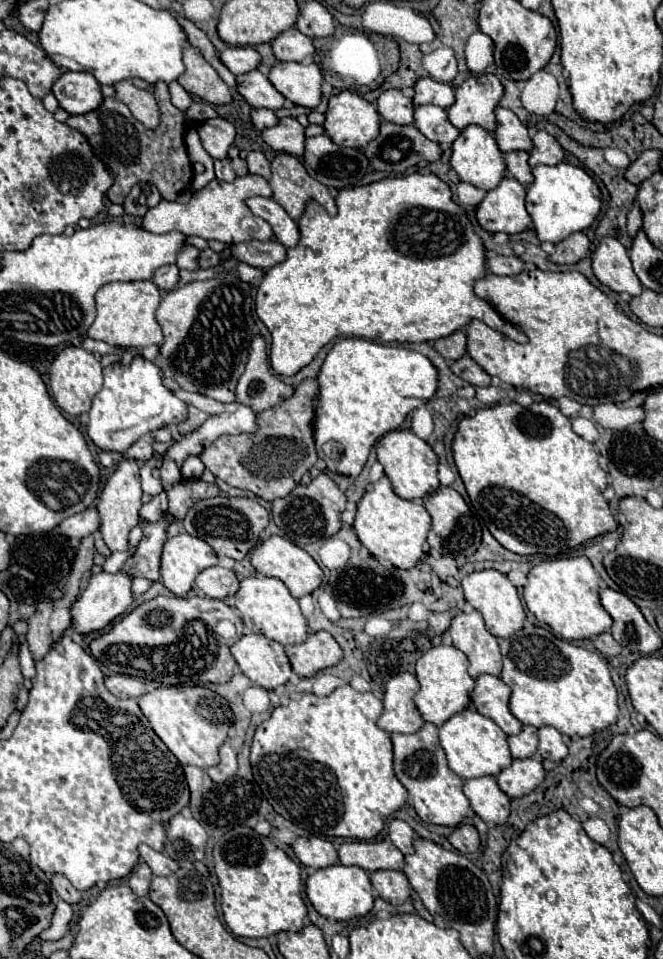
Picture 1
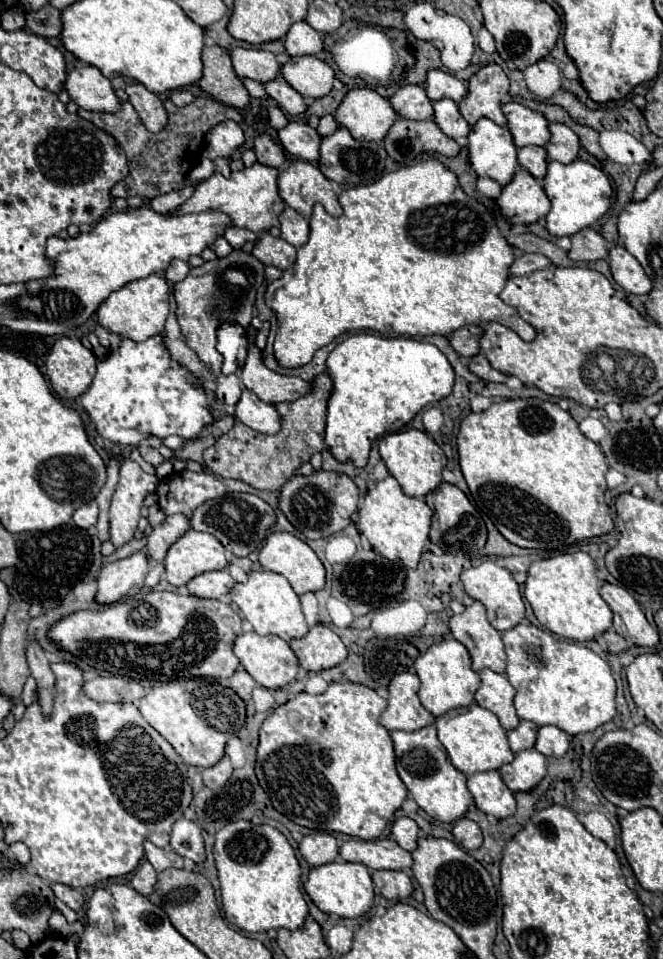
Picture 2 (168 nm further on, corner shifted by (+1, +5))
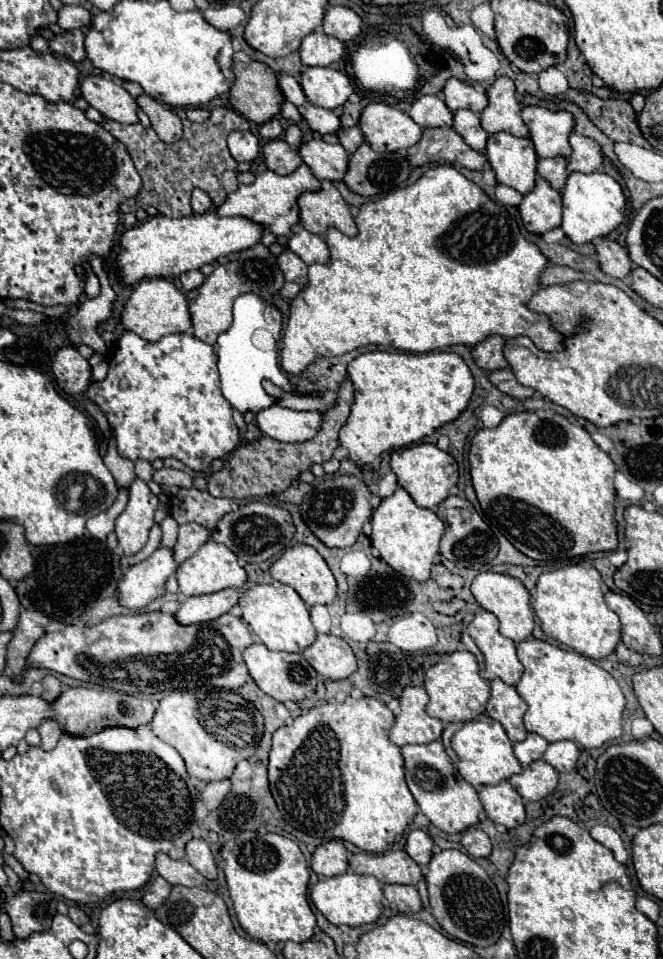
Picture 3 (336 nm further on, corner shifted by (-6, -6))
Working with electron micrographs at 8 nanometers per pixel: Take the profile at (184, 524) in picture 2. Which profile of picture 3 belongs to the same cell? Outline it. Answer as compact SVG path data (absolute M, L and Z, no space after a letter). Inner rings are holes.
M181 524L179 526L179 536L177 536L177 544L173 546L173 554L177 564L185 562L189 556L193 556L199 546L203 542L209 540L209 532L207 528L199 526L199 524Z

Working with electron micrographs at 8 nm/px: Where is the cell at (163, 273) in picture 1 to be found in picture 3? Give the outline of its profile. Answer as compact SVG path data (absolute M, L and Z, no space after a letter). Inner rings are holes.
M191 270L191 272L181 274L181 276L179 276L179 280L181 280L183 290L185 290L185 292L189 292L189 290L193 290L193 288L201 286L201 284L203 284L203 280L205 280L205 276L203 276L199 270Z

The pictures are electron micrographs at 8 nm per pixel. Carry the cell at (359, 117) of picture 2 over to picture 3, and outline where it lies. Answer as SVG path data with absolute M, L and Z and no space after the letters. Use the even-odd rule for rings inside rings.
M371 102L363 108L359 128L365 136L365 142L373 144L377 152L411 148L421 138L421 126L417 126L405 112L399 112L383 102Z

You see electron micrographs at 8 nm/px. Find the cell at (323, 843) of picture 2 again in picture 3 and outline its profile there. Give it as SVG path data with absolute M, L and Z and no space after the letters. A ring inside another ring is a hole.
M329 840L315 848L311 858L311 870L319 876L339 876L345 874L349 868L347 864L347 850L341 840Z

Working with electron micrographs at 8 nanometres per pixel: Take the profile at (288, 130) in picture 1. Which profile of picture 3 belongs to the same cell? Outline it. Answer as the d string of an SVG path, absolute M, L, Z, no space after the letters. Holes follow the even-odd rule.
M309 140L299 146L301 160L311 168L319 180L343 180L347 170L347 150L341 144L327 144L323 140Z

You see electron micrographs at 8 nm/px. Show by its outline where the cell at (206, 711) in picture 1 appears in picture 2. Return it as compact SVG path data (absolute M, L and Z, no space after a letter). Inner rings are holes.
M172 681L160 687L152 687L140 701L138 709L142 717L176 749L186 765L212 767L222 755L226 741L236 737L246 725L246 703L228 687L208 681Z

